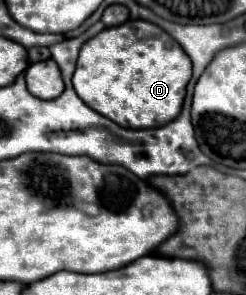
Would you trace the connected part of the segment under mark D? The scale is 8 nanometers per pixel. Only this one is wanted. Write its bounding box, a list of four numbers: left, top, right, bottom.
[73,20,191,128]

